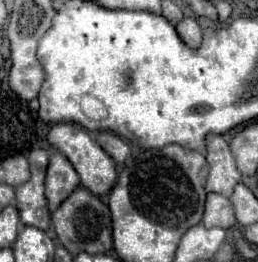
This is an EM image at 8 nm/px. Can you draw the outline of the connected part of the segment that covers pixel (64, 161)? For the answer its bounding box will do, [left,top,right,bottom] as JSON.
[45,151,79,209]

